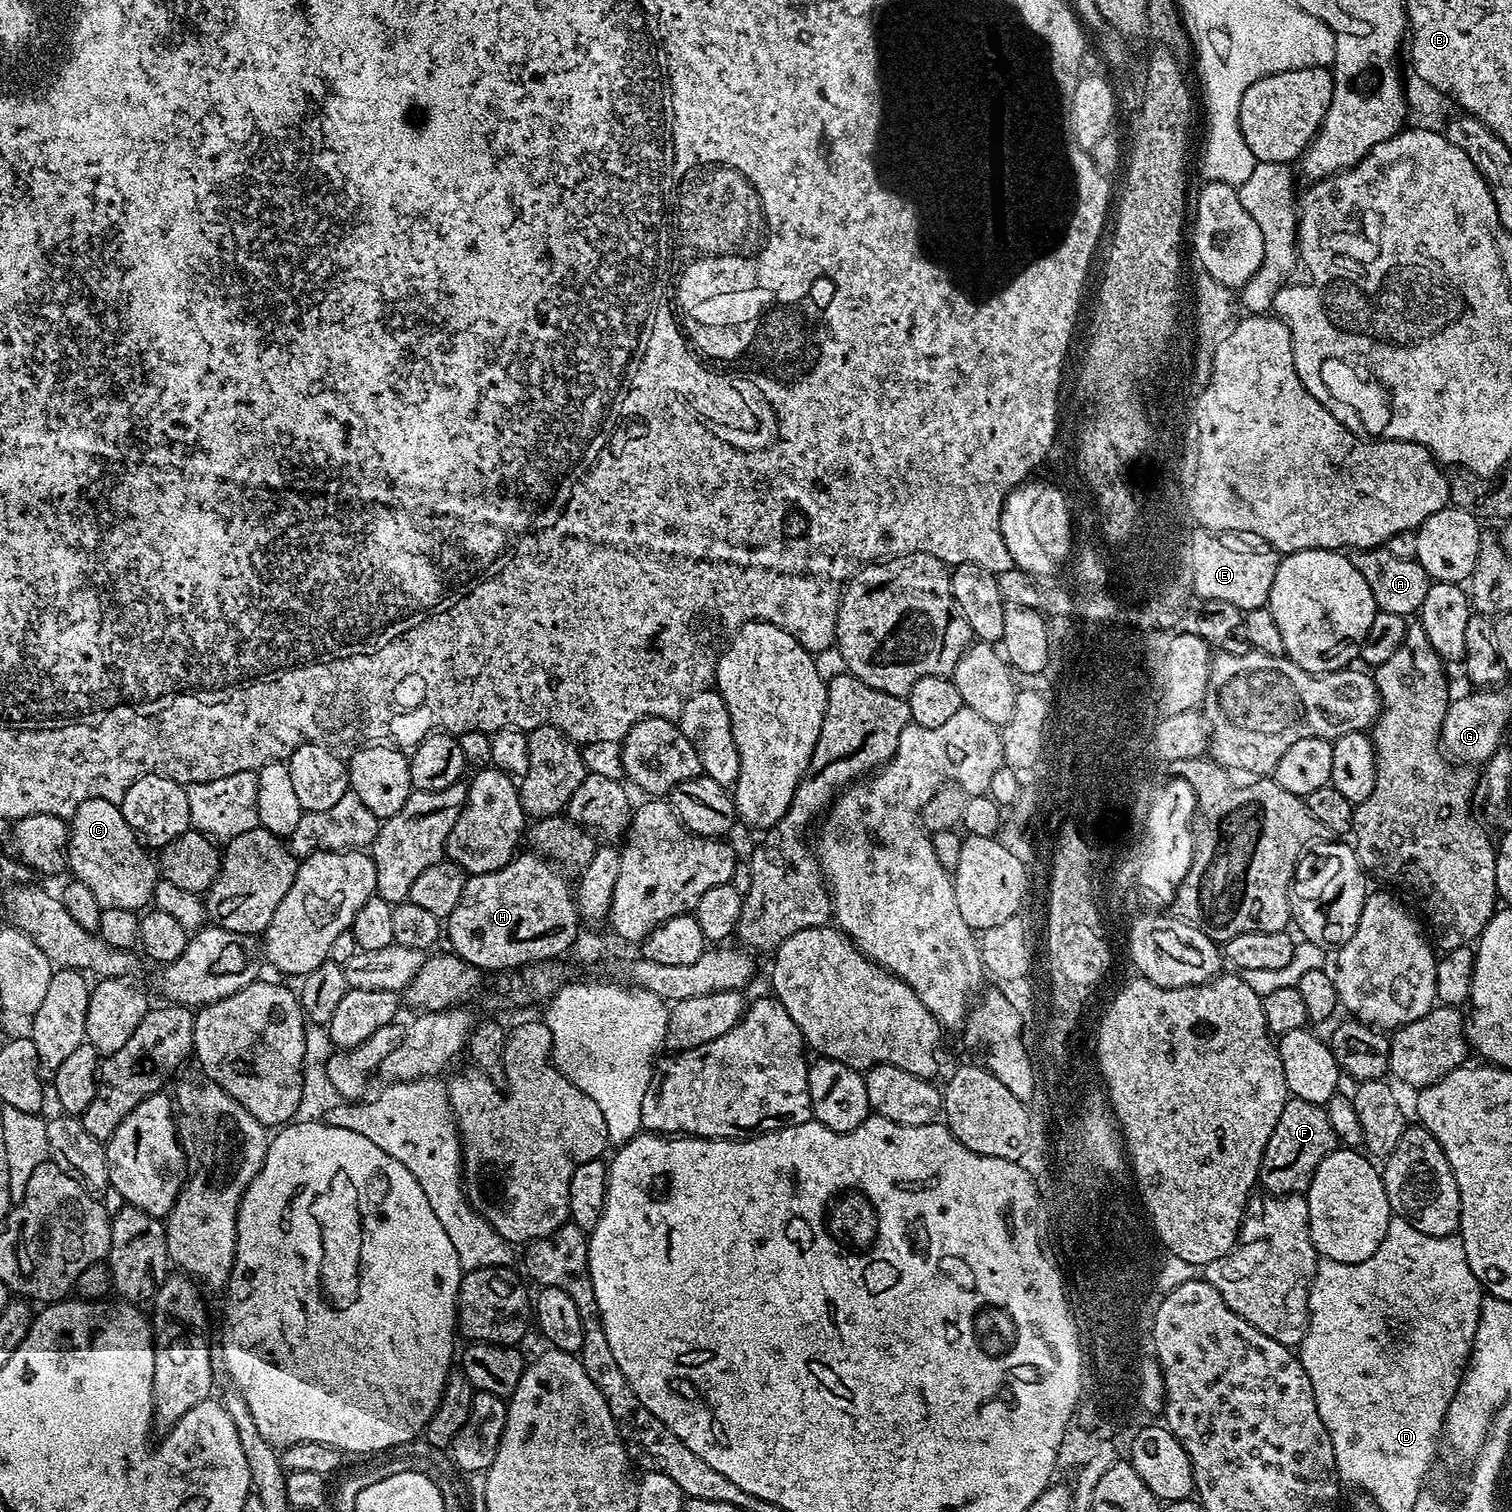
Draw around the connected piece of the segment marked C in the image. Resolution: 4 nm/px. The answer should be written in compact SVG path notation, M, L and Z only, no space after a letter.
M90 798L76 808L76 813L70 818L68 833L68 867L67 871L75 879L90 886L94 898L98 898L101 908L121 908L122 910L144 910L149 907L152 891L158 879L158 864L150 857L149 849L145 847L136 835L126 818L122 818L120 805L106 802L106 798Z

